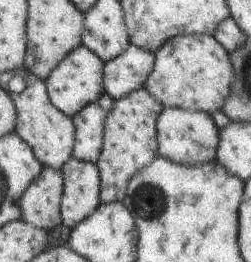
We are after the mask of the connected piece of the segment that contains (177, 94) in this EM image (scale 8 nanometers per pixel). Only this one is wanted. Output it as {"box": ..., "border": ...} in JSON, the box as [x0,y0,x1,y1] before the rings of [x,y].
{"box":[144,34,234,115],"border":[[[182,34],[169,39],[155,53],[152,73],[144,87],[164,108],[182,108],[212,115],[231,94],[234,72],[229,53],[208,34]]]}

